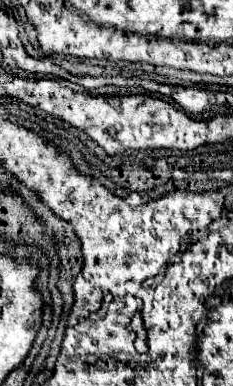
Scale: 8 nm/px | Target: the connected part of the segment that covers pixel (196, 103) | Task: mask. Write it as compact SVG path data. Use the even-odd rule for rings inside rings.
M178 87L172 93L172 99L186 111L192 113L200 113L204 111L208 105L214 103L214 93L206 91L206 89L192 89L192 87Z

